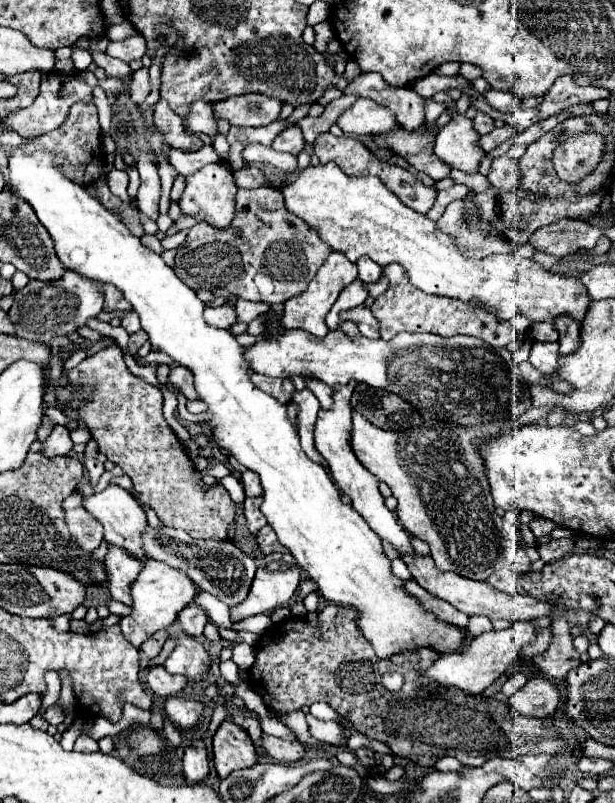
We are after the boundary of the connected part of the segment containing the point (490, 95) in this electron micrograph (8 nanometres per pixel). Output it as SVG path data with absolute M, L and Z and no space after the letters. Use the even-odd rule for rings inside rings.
M488 90L486 94L486 100L492 108L496 108L498 112L504 112L504 114L510 114L514 110L520 110L520 100L512 94L512 92L502 92L502 90Z

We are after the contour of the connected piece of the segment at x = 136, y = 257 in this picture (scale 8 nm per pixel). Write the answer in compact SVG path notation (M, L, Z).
M22 146L12 148L10 158L10 186L8 190L24 198L36 212L38 220L50 232L54 240L54 248L58 258L68 270L74 270L86 278L114 284L124 292L124 298L132 304L132 310L138 312L142 328L148 332L150 342L160 352L168 354L176 364L186 366L194 374L194 384L200 400L208 404L208 412L212 414L214 422L214 438L216 442L230 450L232 456L244 464L248 470L260 476L264 490L264 502L260 510L264 512L266 520L282 546L290 550L296 562L306 570L310 578L318 582L318 592L332 604L352 606L358 612L356 626L360 628L362 636L374 646L378 658L392 658L394 654L410 654L422 648L432 648L438 654L452 654L462 652L466 648L466 632L456 628L454 624L438 620L432 612L424 610L418 598L404 592L404 580L396 578L390 568L390 558L384 554L382 540L370 530L366 520L350 506L340 500L340 492L328 472L314 464L304 450L300 448L300 440L296 436L294 426L286 416L286 404L276 402L270 394L258 390L250 382L248 364L244 362L244 348L236 342L236 338L228 330L210 328L204 320L204 302L196 296L192 288L188 288L172 268L164 264L164 260L146 248L140 238L136 238L114 214L110 214L98 200L94 200L84 186L68 180L64 172L54 166L52 154L36 152L26 156Z

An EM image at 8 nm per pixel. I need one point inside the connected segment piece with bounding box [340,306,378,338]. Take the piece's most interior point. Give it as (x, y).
(361, 316)

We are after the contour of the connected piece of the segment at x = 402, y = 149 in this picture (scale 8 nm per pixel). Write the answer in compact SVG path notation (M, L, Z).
M446 110L438 120L436 120L436 126L434 130L430 132L426 126L422 126L420 130L416 132L408 132L404 130L402 126L382 134L384 136L384 142L390 150L394 150L398 156L402 156L412 168L428 174L432 180L442 180L448 177L448 172L450 172L450 166L444 164L432 152L432 146L436 140L436 134L438 130L448 124L452 120L452 110Z

